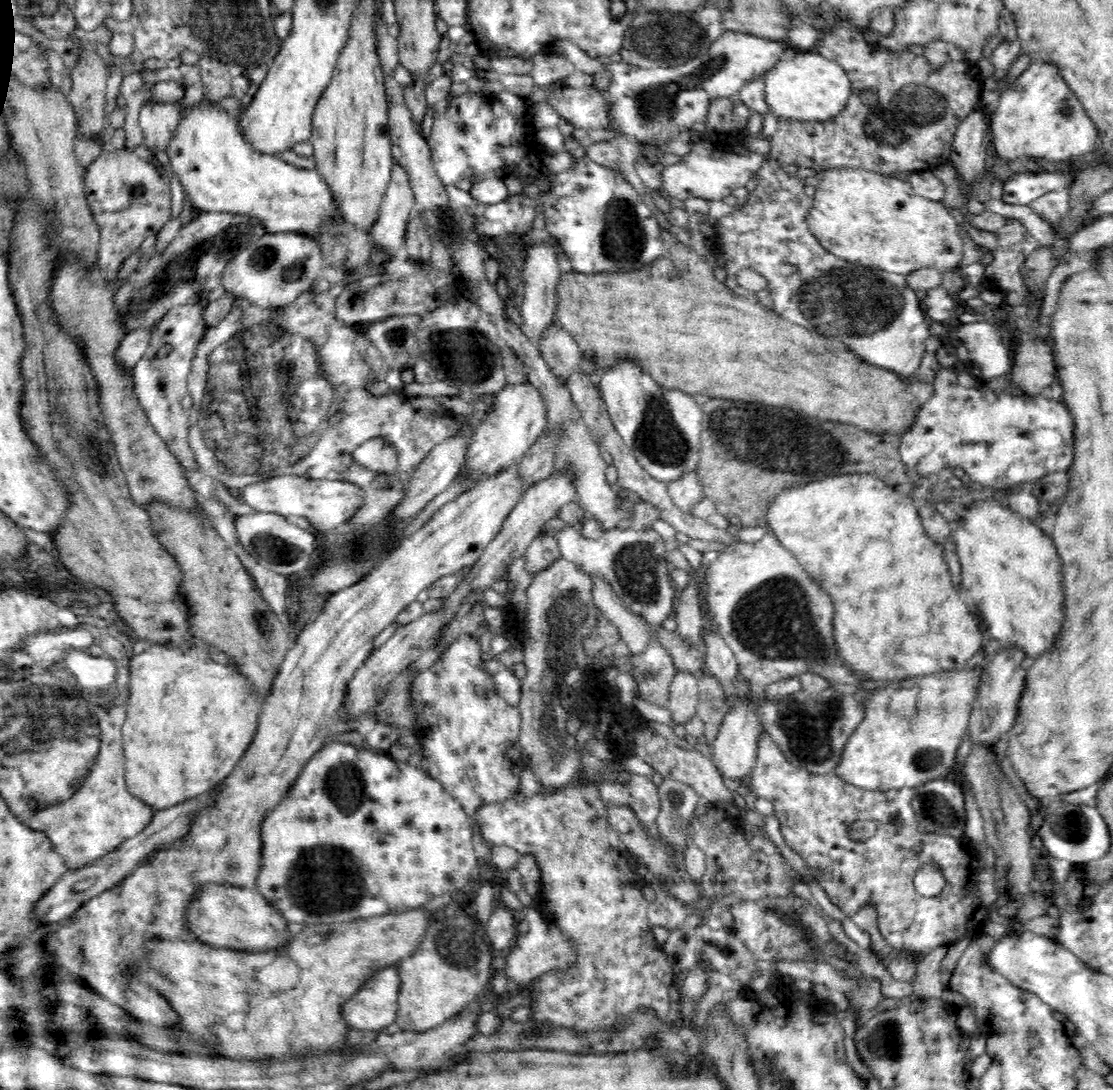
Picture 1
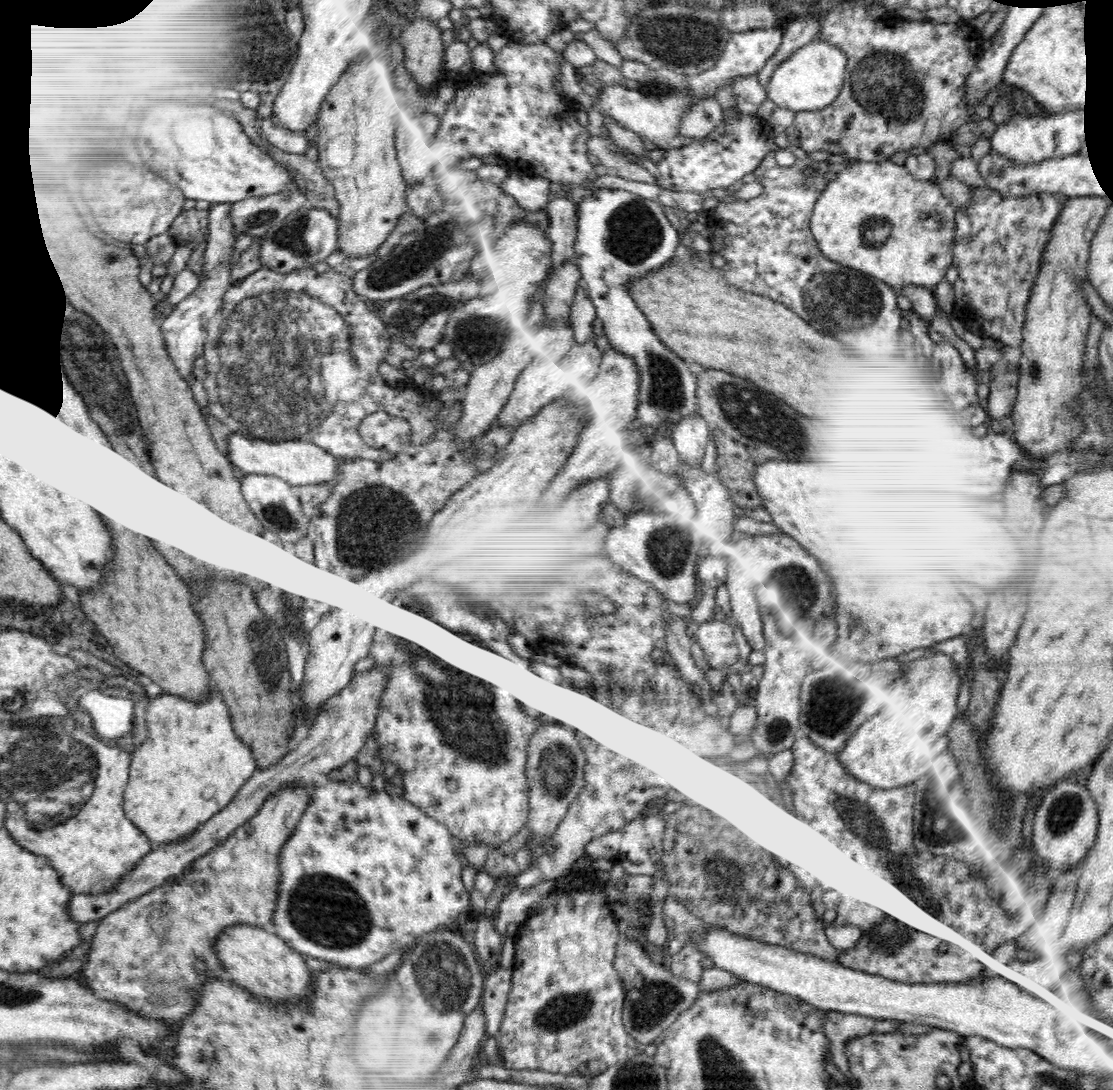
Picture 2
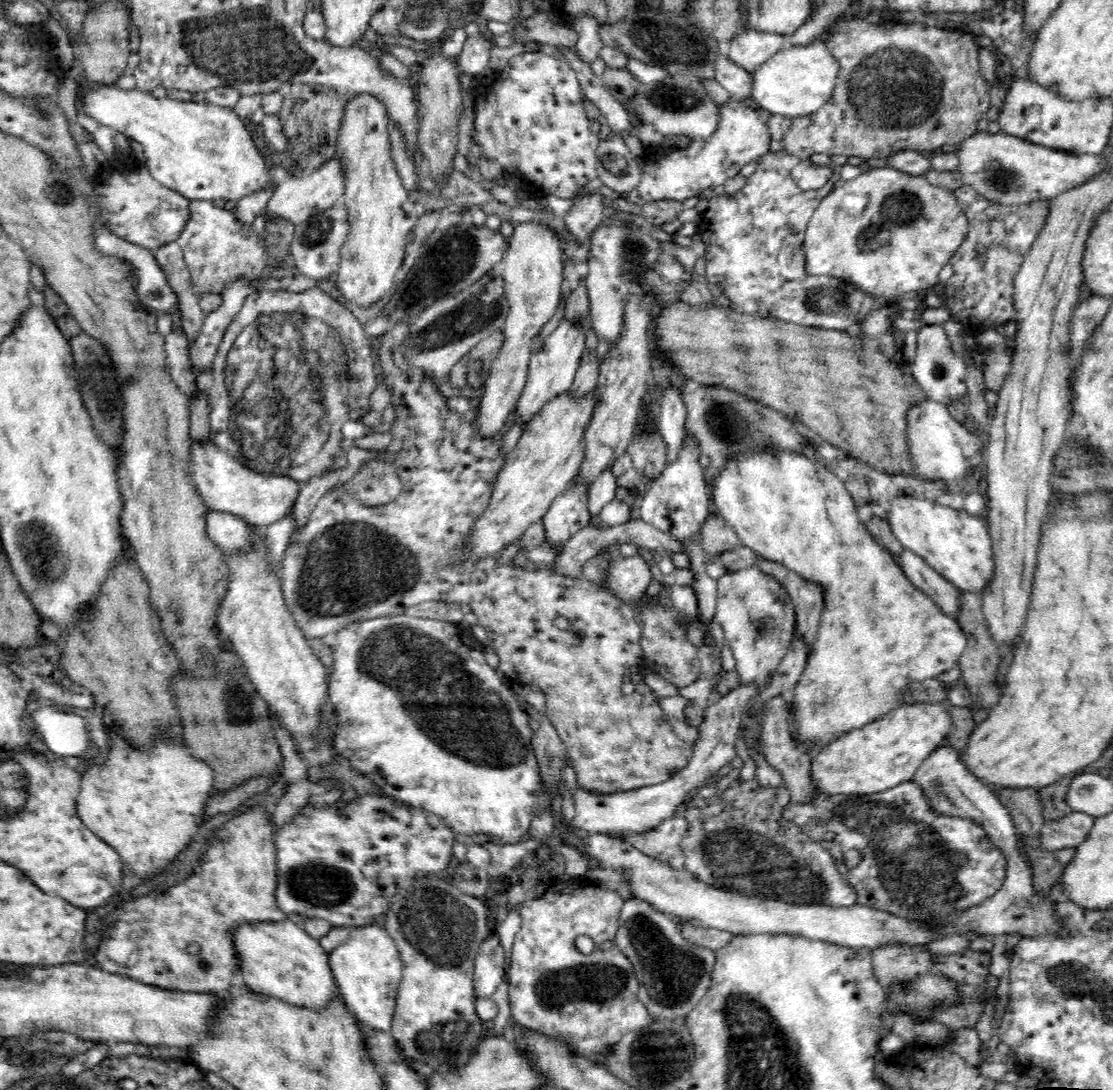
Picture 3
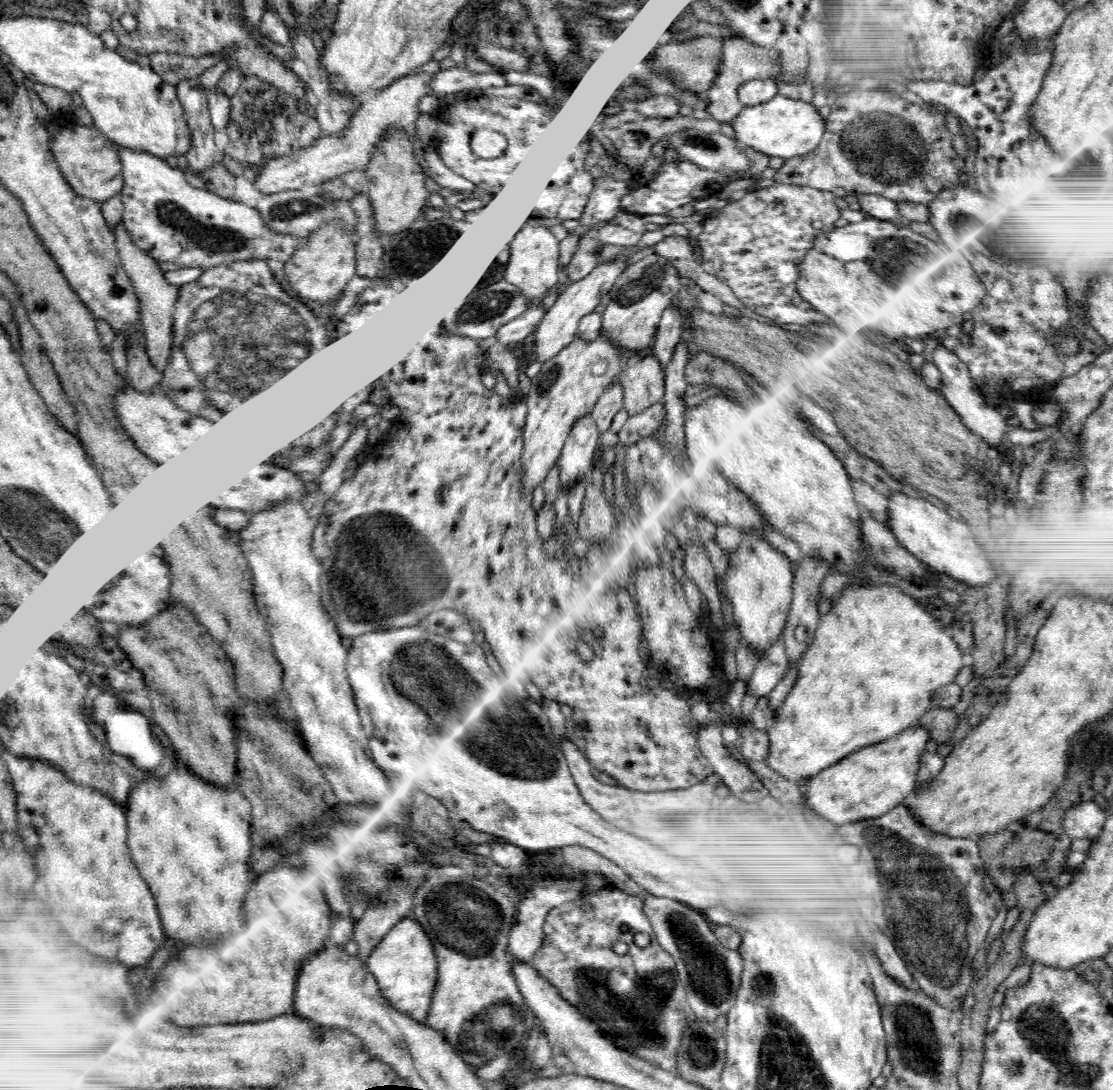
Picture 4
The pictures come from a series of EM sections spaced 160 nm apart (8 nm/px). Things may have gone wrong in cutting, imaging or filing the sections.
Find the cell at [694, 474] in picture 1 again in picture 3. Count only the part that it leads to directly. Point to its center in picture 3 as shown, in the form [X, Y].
[673, 424]

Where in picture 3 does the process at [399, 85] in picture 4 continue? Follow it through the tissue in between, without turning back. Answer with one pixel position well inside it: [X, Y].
[295, 199]

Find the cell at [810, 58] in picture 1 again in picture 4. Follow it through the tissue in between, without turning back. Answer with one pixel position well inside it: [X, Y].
[786, 129]

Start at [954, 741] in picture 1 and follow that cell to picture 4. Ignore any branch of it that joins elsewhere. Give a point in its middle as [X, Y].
[871, 781]

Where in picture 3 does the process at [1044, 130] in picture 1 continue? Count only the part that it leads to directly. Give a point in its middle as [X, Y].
[1079, 53]

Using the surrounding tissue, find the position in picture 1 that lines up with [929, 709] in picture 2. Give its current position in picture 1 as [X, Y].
[924, 745]

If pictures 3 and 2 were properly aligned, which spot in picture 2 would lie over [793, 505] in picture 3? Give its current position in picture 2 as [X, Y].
[815, 490]

